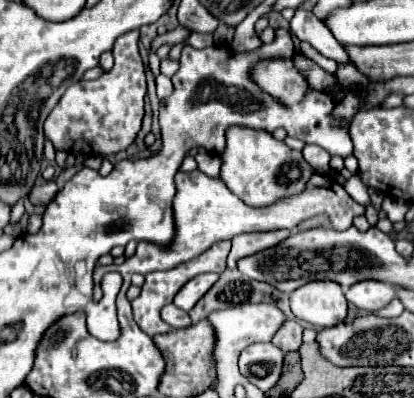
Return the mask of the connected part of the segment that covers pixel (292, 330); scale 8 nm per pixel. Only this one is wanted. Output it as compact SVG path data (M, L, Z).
M286 321L282 329L274 335L272 343L284 351L298 351L302 345L302 331L304 327L298 321Z

